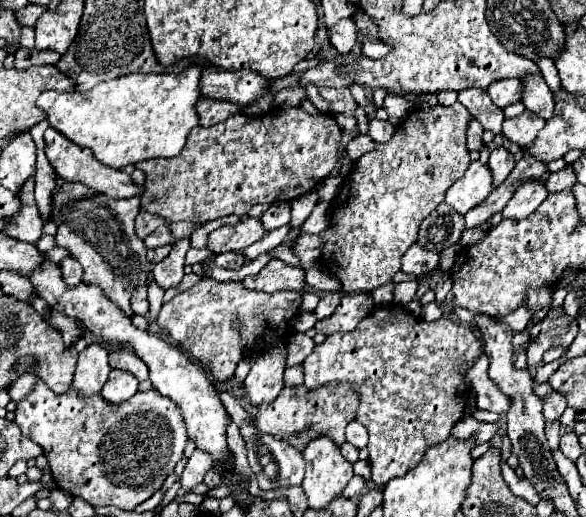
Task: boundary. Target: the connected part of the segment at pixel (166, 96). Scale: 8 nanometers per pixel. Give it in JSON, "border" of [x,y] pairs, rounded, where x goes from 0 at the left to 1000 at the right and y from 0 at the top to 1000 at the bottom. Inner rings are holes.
{"border":[[[319,130],[312,141],[230,141],[169,161],[152,176],[97,180],[77,176],[63,191],[63,207],[80,219],[90,250],[118,273],[159,292],[169,315],[206,327],[244,308],[299,304],[316,284],[316,269],[340,226],[333,199],[340,195],[343,130]]]}

